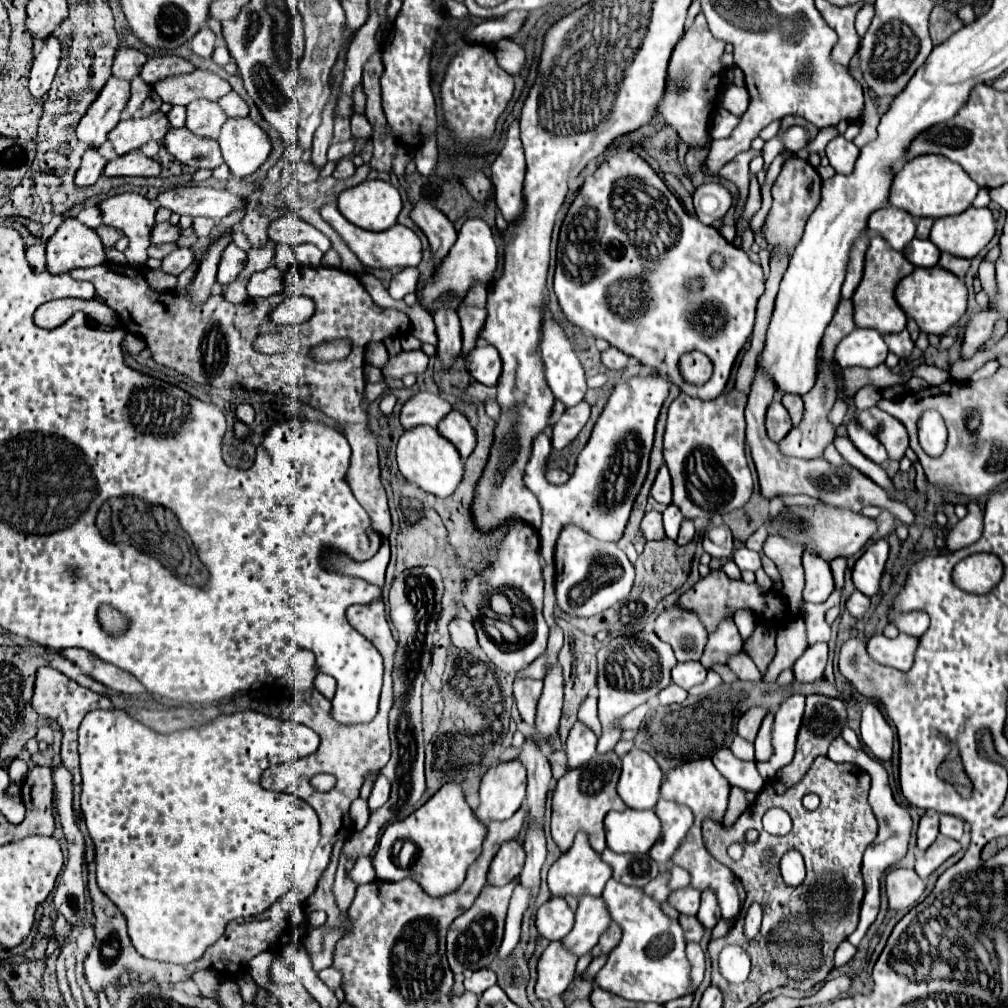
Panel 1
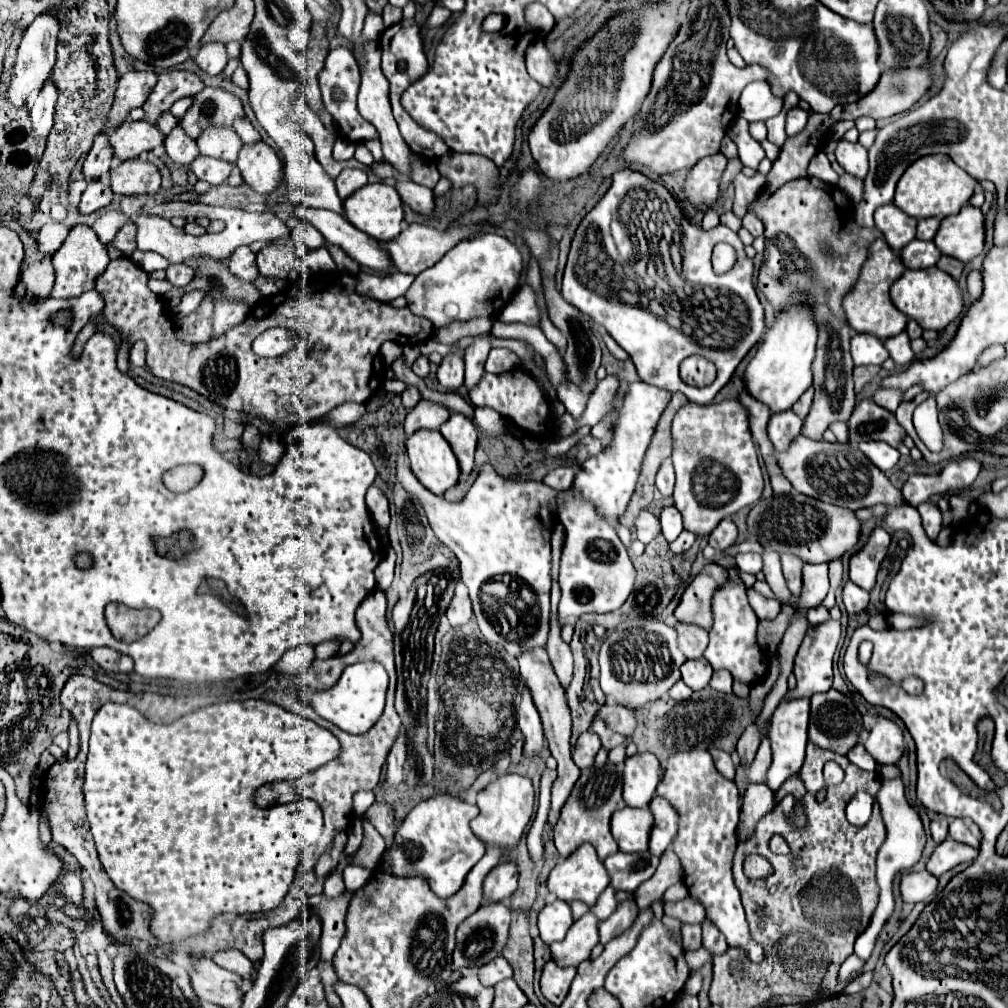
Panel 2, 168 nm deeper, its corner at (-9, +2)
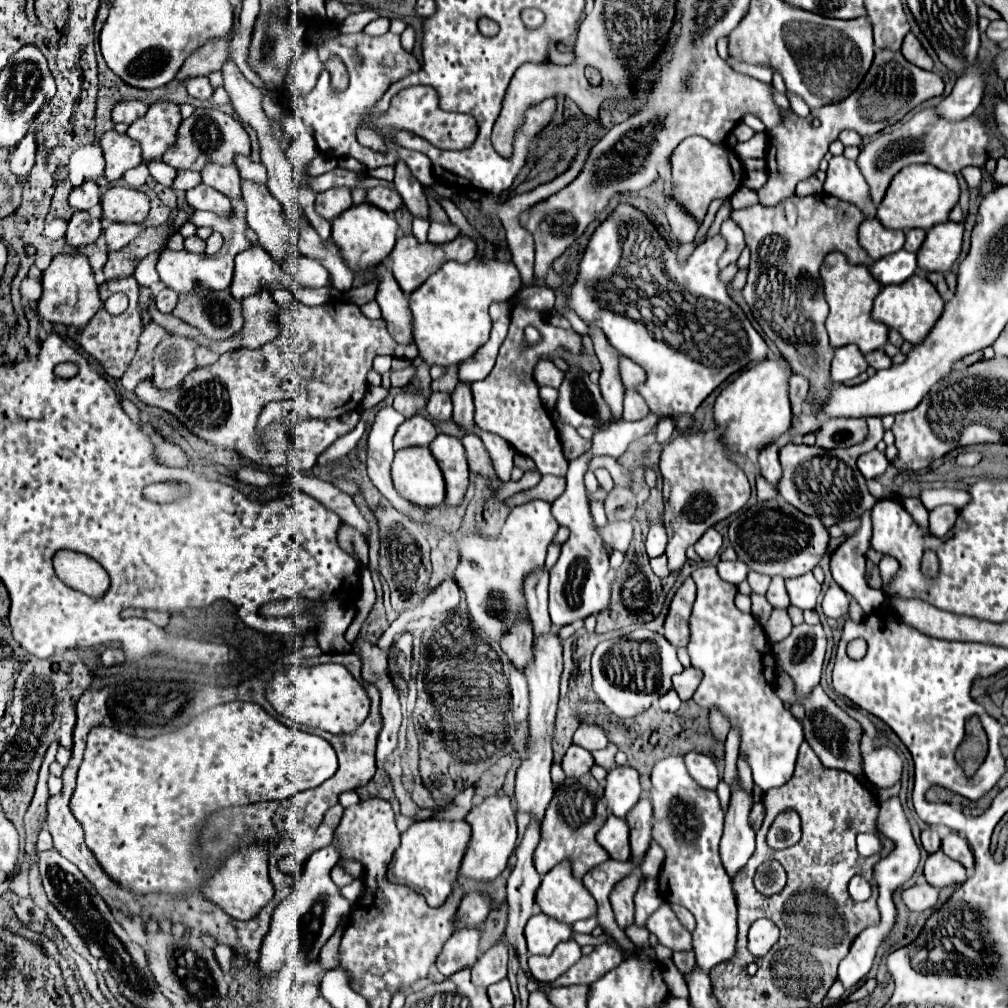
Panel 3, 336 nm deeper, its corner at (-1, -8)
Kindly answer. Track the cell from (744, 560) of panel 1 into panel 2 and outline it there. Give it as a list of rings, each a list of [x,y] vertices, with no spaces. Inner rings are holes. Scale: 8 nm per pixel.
[[[736,554],[736,566],[742,572],[750,572],[750,574],[758,574],[762,570],[762,556],[760,554]]]

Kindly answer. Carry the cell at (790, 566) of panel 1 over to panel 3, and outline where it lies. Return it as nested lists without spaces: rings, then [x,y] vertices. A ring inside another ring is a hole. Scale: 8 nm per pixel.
[[[774,576],[772,578],[770,588],[766,592],[766,598],[774,608],[788,608],[790,606],[790,598],[788,598],[788,592],[786,592],[782,576]]]

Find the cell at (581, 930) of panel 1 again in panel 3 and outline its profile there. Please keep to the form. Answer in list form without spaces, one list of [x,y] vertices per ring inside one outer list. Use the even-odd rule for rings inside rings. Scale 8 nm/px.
[[[574,940],[560,942],[552,956],[528,956],[528,966],[538,982],[552,982],[580,960],[582,952]]]

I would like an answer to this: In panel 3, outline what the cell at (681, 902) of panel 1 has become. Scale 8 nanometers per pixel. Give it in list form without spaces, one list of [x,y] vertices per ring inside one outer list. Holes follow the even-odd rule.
[[[662,904],[650,918],[646,928],[656,934],[658,942],[664,944],[670,950],[690,950],[692,948],[692,936],[682,926],[682,922],[676,918],[676,914],[670,910],[670,904]]]

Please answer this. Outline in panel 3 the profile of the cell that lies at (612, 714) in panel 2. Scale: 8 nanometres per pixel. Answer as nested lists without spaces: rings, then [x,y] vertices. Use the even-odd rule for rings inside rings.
[[[580,724],[580,728],[576,730],[576,736],[574,736],[574,744],[586,748],[586,750],[600,750],[600,748],[606,748],[608,746],[608,734],[602,726],[598,724]]]

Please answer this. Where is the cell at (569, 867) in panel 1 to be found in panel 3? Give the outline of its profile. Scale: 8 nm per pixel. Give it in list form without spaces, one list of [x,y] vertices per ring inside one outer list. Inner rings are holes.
[[[570,860],[556,864],[544,878],[536,892],[536,904],[544,914],[574,924],[596,914],[596,900],[586,890],[580,878],[572,874]]]

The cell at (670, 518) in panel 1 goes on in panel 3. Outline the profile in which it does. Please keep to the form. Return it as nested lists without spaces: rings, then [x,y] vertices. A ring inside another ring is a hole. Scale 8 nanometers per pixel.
[[[654,522],[650,524],[650,530],[648,530],[648,536],[646,536],[646,552],[650,558],[654,556],[660,556],[664,554],[666,550],[666,542],[668,542],[668,536],[666,536],[666,528],[662,522]]]

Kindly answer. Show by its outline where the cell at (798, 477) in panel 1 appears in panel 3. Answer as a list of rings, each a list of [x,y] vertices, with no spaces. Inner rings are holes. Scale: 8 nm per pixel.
[[[870,416],[868,420],[868,440],[864,444],[844,448],[844,450],[824,450],[818,446],[806,446],[806,444],[794,444],[788,442],[780,450],[780,464],[782,464],[782,480],[778,482],[778,492],[786,502],[802,510],[810,516],[834,516],[834,518],[822,518],[824,526],[834,526],[838,520],[852,520],[862,516],[864,512],[872,510],[876,504],[876,498],[870,494],[866,486],[866,478],[856,466],[856,458],[862,452],[868,452],[876,448],[876,444],[884,438],[884,426],[882,418]]]

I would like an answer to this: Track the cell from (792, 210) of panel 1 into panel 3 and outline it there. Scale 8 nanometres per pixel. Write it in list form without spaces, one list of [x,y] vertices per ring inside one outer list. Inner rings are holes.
[[[808,195],[804,198],[792,196],[782,202],[778,202],[772,208],[754,204],[742,210],[732,212],[732,220],[744,230],[746,244],[750,246],[752,260],[750,260],[750,272],[748,272],[748,282],[742,290],[744,300],[748,302],[756,322],[760,324],[762,332],[776,344],[780,354],[792,364],[792,370],[810,382],[810,392],[808,392],[808,408],[812,414],[820,412],[822,406],[830,398],[830,386],[834,384],[830,378],[830,364],[834,358],[836,348],[828,340],[826,332],[826,316],[828,316],[828,304],[824,300],[824,280],[820,278],[820,266],[824,264],[826,254],[840,250],[846,252],[852,262],[860,264],[870,264],[868,262],[868,252],[860,246],[858,242],[858,226],[864,222],[864,214],[848,202],[836,200],[830,195]]]

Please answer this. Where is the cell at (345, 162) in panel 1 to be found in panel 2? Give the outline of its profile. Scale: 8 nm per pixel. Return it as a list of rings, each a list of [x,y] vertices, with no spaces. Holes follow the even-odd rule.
[[[346,168],[336,178],[336,190],[342,200],[346,200],[350,194],[354,194],[358,188],[362,188],[366,184],[368,184],[368,176],[364,170],[348,170]]]

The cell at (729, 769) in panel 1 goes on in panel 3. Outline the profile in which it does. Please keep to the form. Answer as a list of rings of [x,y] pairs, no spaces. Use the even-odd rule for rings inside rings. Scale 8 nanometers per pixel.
[[[688,752],[688,756],[684,756],[684,760],[686,760],[686,768],[688,768],[690,776],[700,786],[704,786],[708,790],[716,790],[720,776],[718,776],[718,768],[710,756],[704,756],[698,752]]]

